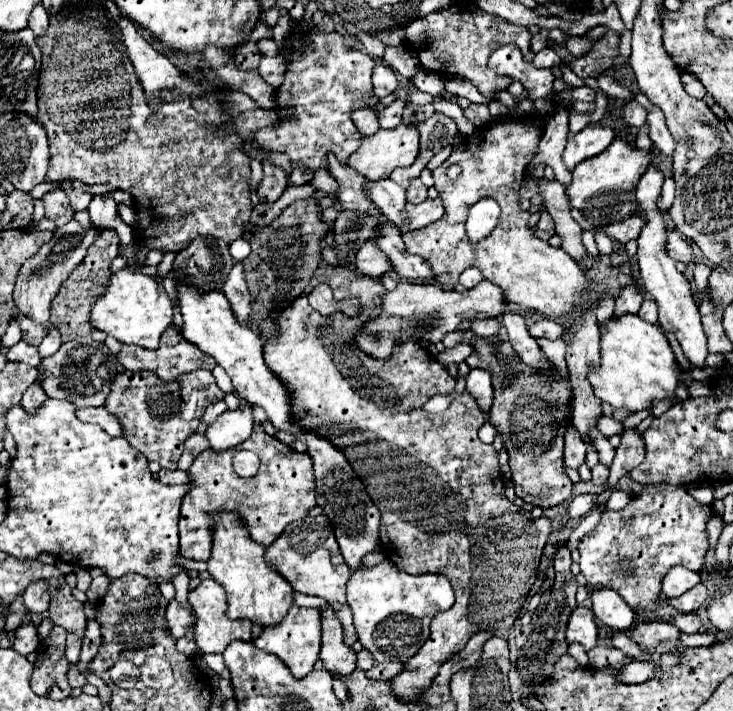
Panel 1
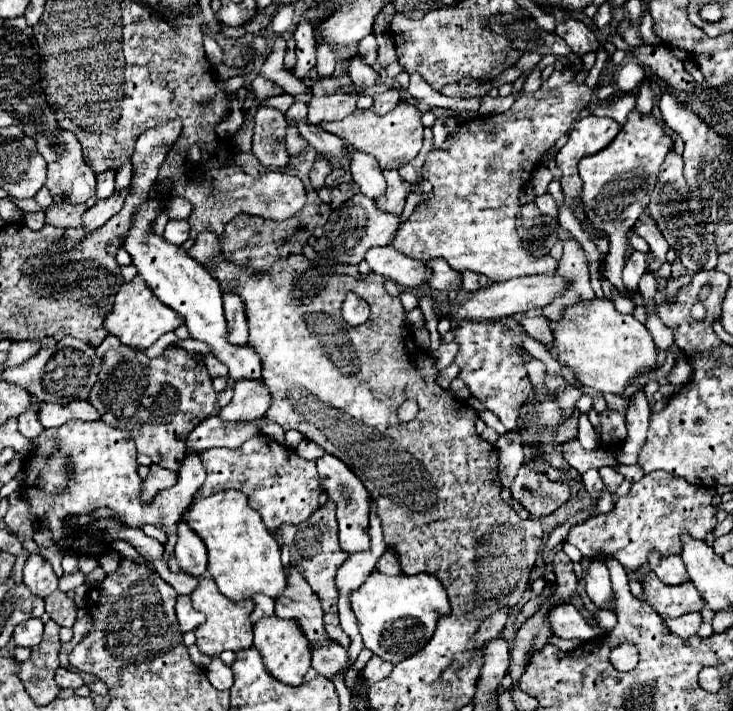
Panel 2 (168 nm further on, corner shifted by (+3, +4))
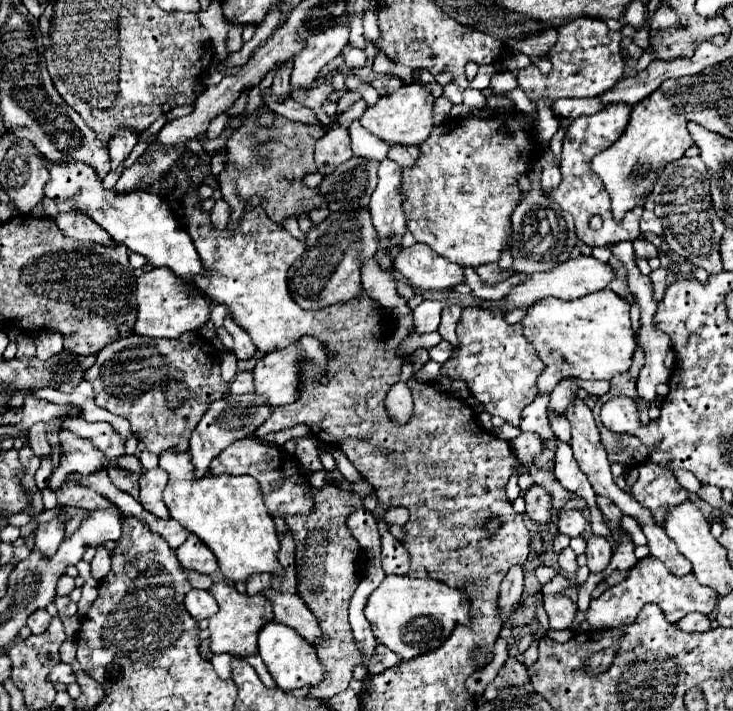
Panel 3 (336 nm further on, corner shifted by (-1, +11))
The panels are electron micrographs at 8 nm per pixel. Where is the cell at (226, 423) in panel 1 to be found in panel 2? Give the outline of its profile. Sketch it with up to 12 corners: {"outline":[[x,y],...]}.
{"outline":[[238,380],[222,420],[258,420],[270,408],[270,390],[256,380]]}

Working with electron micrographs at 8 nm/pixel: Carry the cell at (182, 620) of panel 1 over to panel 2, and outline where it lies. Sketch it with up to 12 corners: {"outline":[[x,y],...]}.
{"outline":[[178,596],[176,614],[182,632],[206,622],[190,596]]}

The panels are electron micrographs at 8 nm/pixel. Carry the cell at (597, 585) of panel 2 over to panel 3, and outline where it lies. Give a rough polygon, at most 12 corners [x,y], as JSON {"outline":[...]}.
{"outline":[[590,535],[586,557],[590,571],[604,571],[610,563],[610,543]]}

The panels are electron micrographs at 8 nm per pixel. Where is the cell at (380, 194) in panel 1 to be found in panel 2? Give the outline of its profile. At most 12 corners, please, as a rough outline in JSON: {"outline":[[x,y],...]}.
{"outline":[[354,150],[352,178],[364,196],[380,198],[386,180],[378,160]]}

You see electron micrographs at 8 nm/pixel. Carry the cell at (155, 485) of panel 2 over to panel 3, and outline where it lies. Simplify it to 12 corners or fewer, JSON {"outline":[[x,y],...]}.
{"outline":[[164,469],[140,475],[140,503],[160,519],[170,513],[162,501],[168,483]]}

